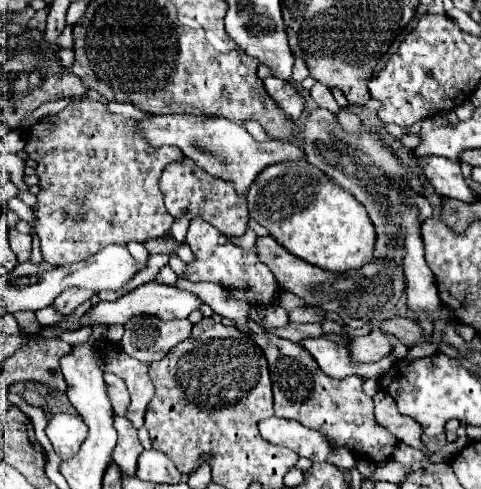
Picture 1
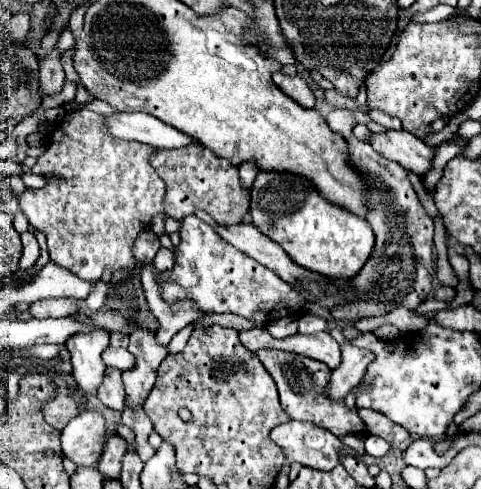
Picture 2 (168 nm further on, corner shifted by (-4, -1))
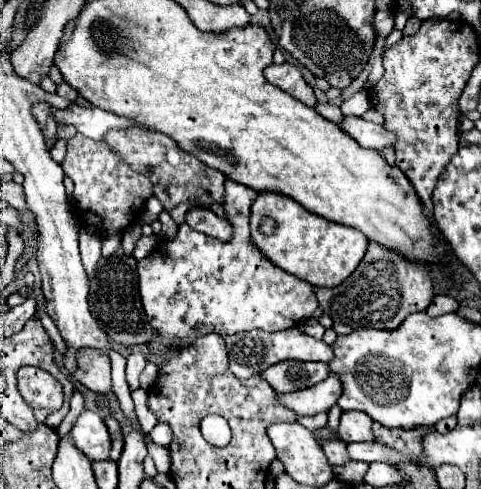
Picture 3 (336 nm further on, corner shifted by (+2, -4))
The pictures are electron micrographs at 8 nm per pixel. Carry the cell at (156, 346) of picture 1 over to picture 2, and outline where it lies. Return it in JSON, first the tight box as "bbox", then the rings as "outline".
{"bbox":[122,328,168,406],"outline":[[[135,328],[129,335],[128,350],[134,354],[136,366],[122,372],[126,386],[126,406],[144,404],[148,392],[156,382],[160,362],[164,356],[168,356],[168,346],[158,344],[152,330]]]}

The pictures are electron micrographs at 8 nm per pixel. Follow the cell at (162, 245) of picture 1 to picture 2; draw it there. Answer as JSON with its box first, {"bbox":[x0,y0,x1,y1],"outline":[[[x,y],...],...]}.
{"bbox":[134,228,160,264],"outline":[[[146,228],[146,230],[138,236],[138,240],[136,240],[136,244],[134,244],[134,256],[136,256],[136,260],[142,262],[142,264],[152,262],[158,250],[160,250],[160,238],[158,238],[150,228]]]}

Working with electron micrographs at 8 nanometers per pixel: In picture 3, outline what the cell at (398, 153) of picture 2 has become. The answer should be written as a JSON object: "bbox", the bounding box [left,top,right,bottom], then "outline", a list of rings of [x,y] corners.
{"bbox":[340,117,396,153],"outline":[[[344,117],[340,127],[354,137],[362,147],[374,149],[378,153],[382,153],[384,147],[394,147],[396,143],[396,135],[386,131],[382,125],[376,123],[368,123],[362,117]]]}

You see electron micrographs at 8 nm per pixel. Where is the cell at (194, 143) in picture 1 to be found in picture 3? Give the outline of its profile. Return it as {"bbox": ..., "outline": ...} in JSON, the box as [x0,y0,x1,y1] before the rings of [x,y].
{"bbox":[52,105,138,141],"outline":[[[70,105],[68,109],[52,107],[52,113],[58,125],[74,125],[82,135],[96,139],[96,141],[102,141],[104,133],[110,129],[126,129],[126,127],[138,125],[136,121],[118,117],[98,107],[90,107],[90,109],[84,109],[80,105]]]}

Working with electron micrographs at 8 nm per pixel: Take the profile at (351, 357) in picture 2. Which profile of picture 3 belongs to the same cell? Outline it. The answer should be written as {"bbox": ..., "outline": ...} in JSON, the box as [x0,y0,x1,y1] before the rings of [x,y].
{"bbox":[276,373,342,415],"outline":[[[330,373],[330,377],[310,389],[294,391],[294,393],[282,393],[276,395],[276,401],[284,405],[286,409],[294,411],[296,415],[316,415],[322,411],[328,411],[338,397],[342,395],[342,383],[338,375]]]}

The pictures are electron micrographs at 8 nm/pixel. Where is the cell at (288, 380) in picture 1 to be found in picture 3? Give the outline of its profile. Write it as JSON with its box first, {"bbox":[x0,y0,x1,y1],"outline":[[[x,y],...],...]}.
{"bbox":[260,361,329,393],"outline":[[[284,361],[268,367],[260,375],[276,393],[289,393],[316,385],[325,380],[329,373],[328,363]]]}

